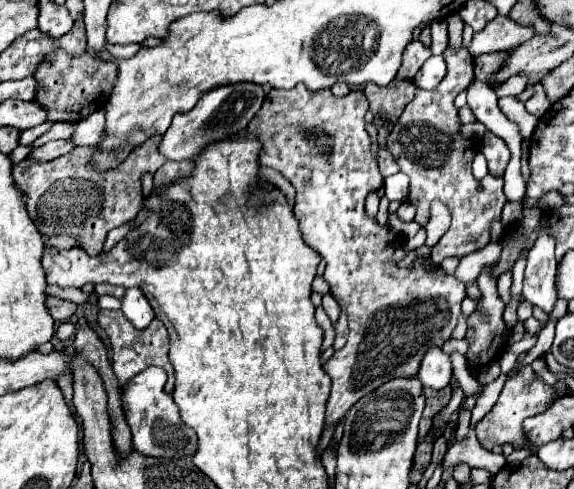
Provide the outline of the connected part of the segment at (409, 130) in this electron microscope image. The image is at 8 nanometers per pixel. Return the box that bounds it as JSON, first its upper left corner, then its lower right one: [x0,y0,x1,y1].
[387,47,507,265]

